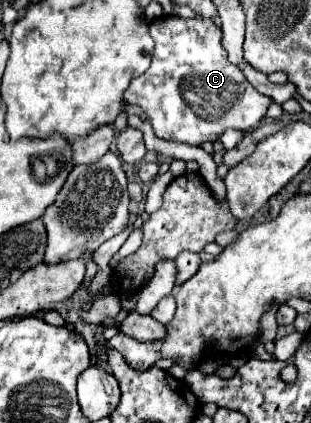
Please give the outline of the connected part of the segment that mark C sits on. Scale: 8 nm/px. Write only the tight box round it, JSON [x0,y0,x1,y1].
[124,16,272,146]

